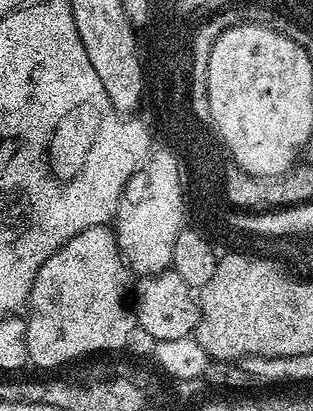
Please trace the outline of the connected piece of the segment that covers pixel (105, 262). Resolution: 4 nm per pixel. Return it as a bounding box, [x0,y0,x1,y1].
[26,225,132,369]

